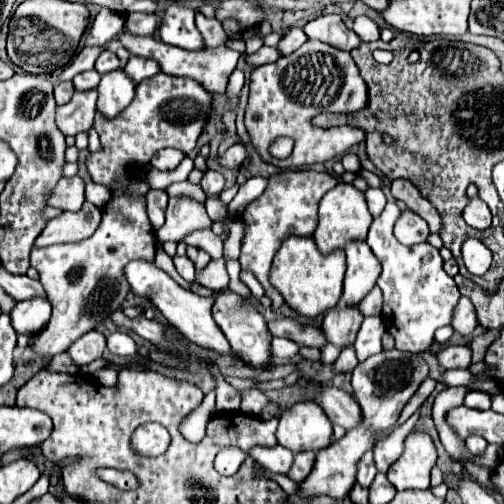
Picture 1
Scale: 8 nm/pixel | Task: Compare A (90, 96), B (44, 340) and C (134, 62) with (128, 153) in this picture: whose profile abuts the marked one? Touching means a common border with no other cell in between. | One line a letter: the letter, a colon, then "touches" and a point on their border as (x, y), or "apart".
A: touches (93, 118)
B: touches (122, 176)
C: touches (148, 77)

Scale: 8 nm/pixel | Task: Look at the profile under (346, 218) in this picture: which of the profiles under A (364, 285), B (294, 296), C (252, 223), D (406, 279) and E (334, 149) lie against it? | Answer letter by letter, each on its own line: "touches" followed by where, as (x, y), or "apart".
A: touches (353, 239)
B: touches (320, 250)
C: touches (318, 204)
D: touches (368, 229)
E: apart

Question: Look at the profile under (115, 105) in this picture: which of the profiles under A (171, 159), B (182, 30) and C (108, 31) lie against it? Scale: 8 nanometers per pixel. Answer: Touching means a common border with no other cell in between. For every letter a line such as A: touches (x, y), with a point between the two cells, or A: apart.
A: apart
B: apart
C: apart

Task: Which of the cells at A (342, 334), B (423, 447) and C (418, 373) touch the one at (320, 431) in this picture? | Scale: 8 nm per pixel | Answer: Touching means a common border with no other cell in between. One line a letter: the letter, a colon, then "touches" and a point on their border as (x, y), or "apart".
A: apart
B: apart
C: touches (325, 447)

